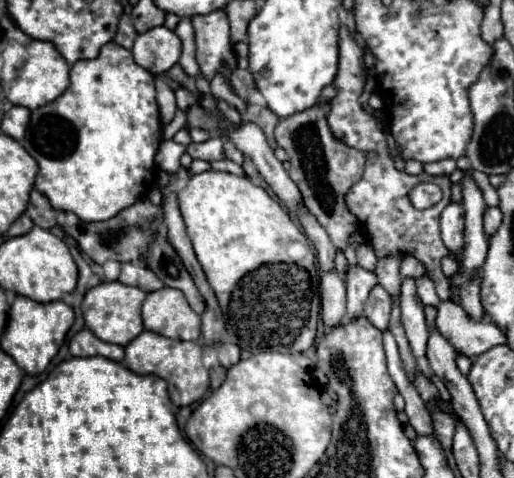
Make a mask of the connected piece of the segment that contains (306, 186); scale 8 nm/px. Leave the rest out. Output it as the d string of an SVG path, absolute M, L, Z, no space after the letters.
M318 103L306 111L300 111L282 119L276 125L276 143L288 153L288 159L290 159L288 173L292 181L298 185L304 197L304 205L326 229L334 247L338 251L344 251L348 247L348 235L358 231L356 217L346 209L344 195L362 177L366 153L346 147L342 141L338 141L330 133L326 123L328 111L330 111L330 103Z

